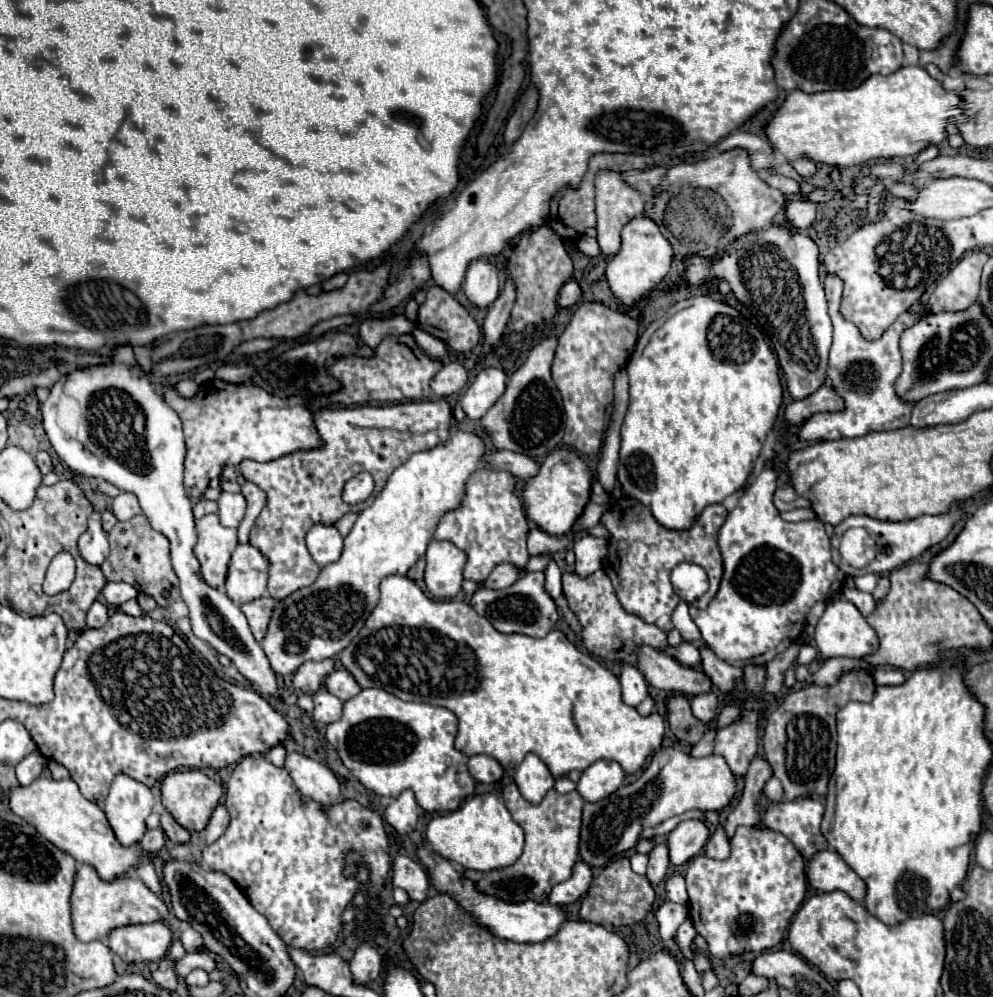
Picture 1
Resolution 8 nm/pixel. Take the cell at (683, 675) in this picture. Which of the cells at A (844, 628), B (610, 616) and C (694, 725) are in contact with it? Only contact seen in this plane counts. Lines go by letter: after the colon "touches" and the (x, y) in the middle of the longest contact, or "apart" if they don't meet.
A: apart
B: touches (647, 646)
C: touches (681, 694)

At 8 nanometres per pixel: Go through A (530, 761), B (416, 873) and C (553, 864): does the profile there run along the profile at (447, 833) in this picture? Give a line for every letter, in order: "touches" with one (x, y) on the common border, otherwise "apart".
A: apart
B: apart
C: touches (523, 843)

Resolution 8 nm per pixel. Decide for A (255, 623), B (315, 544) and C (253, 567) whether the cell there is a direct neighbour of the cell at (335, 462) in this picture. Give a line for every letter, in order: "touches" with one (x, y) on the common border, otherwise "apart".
A: touches (271, 596)
B: touches (307, 547)
C: touches (267, 563)

